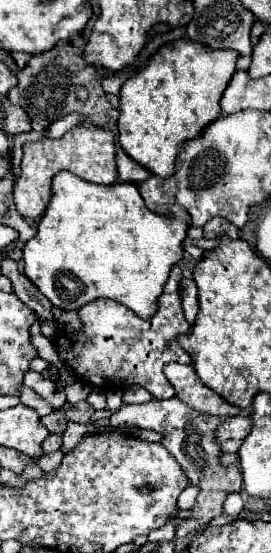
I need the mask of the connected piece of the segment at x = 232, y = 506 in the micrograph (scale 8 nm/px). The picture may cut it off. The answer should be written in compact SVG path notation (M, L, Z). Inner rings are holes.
M230 494L226 498L226 506L224 506L224 514L226 516L238 516L244 508L244 502L242 502L242 496L240 494Z

